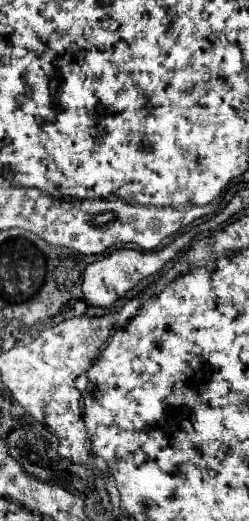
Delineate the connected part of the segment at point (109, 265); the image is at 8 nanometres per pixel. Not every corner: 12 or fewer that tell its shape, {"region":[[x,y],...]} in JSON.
{"region":[[188,244],[162,250],[120,248],[84,270],[90,306],[110,308],[142,278],[158,272]]}

